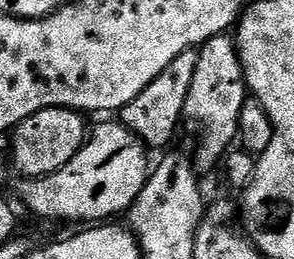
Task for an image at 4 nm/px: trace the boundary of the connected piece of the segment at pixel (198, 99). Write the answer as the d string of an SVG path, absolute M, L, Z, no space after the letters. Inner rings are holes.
M228 34L214 36L198 50L198 68L194 68L194 80L186 96L184 118L192 121L200 129L200 143L194 153L197 171L212 170L221 165L222 159L233 149L240 129L238 116L242 114L242 104L250 96L248 84L244 80L244 69L235 41Z

